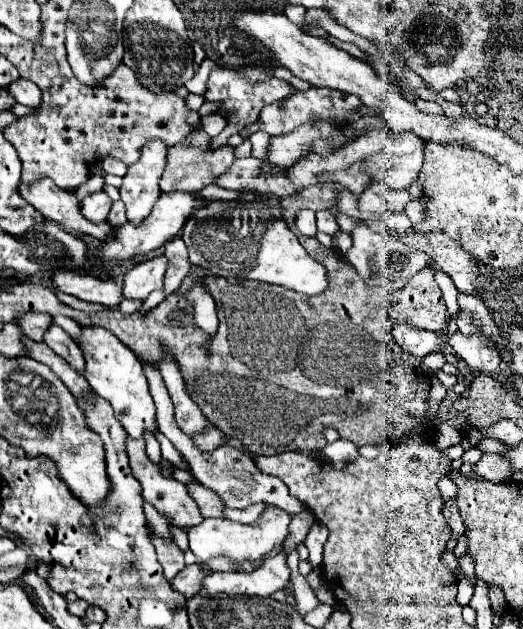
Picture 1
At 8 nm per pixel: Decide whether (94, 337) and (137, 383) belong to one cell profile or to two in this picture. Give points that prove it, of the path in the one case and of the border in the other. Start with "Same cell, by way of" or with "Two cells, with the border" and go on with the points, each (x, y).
Same cell, by way of (112, 356), (117, 370)

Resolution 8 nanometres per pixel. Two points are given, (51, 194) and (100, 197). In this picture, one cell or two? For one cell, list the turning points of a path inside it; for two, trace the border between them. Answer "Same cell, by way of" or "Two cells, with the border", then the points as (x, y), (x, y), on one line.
Two cells, with the border (80, 203), (80, 213), (83, 214), (83, 216), (89, 222), (92, 222), (92, 225), (103, 225), (105, 222), (108, 222)

